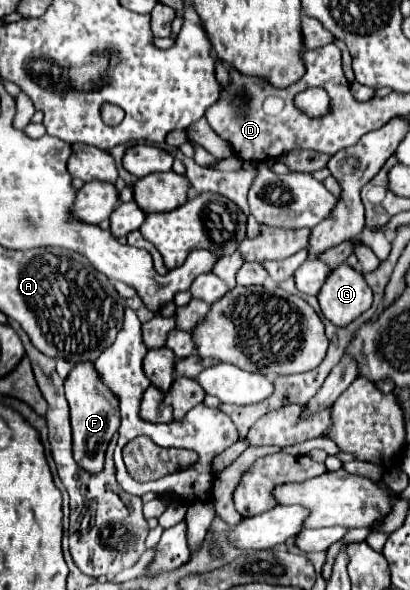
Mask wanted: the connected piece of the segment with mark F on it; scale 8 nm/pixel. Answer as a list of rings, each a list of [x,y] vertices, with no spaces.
[[[75,363],[71,373],[65,379],[65,397],[69,401],[71,407],[71,427],[73,427],[73,457],[75,461],[87,469],[89,473],[97,473],[103,467],[103,459],[105,459],[105,449],[111,441],[111,437],[117,433],[119,429],[119,403],[115,403],[115,395],[111,395],[111,391],[107,391],[107,385],[103,383],[103,379],[99,379],[95,375],[95,367],[93,363]]]

